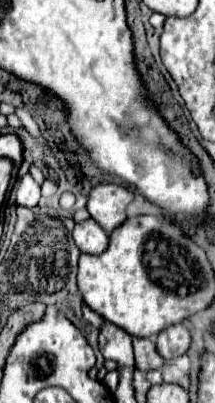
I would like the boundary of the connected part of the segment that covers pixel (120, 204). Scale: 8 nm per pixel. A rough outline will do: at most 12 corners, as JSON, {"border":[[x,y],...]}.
{"border":[[122,185],[90,191],[88,211],[112,233],[134,193]]}

